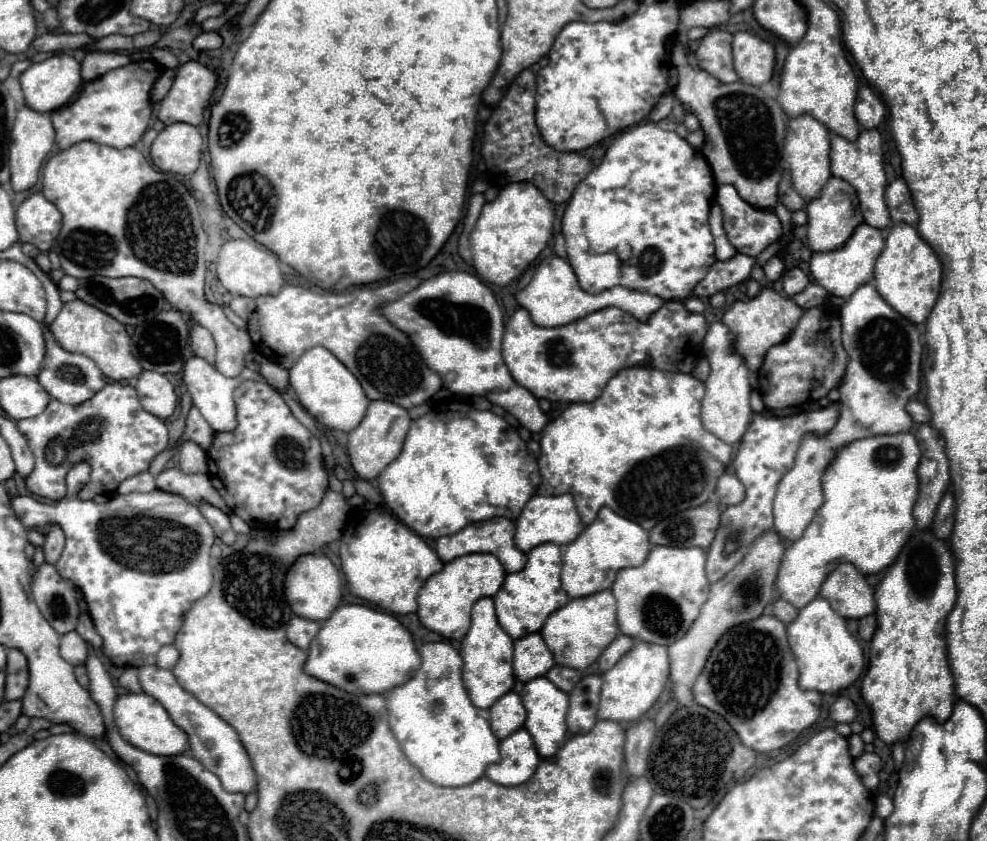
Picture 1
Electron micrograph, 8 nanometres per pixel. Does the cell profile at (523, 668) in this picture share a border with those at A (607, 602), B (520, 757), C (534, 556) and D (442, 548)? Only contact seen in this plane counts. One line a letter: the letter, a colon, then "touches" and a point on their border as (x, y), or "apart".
A: touches (547, 647)
B: apart
C: touches (526, 634)
D: apart

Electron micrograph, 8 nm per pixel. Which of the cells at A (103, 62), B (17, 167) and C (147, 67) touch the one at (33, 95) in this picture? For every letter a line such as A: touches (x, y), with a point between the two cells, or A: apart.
A: touches (80, 73)
B: touches (35, 109)
C: touches (60, 106)

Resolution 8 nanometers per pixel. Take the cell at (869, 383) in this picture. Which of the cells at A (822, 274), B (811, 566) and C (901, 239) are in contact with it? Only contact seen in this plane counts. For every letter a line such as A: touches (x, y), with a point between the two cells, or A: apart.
A: touches (857, 289)
B: touches (829, 465)
C: touches (894, 308)

